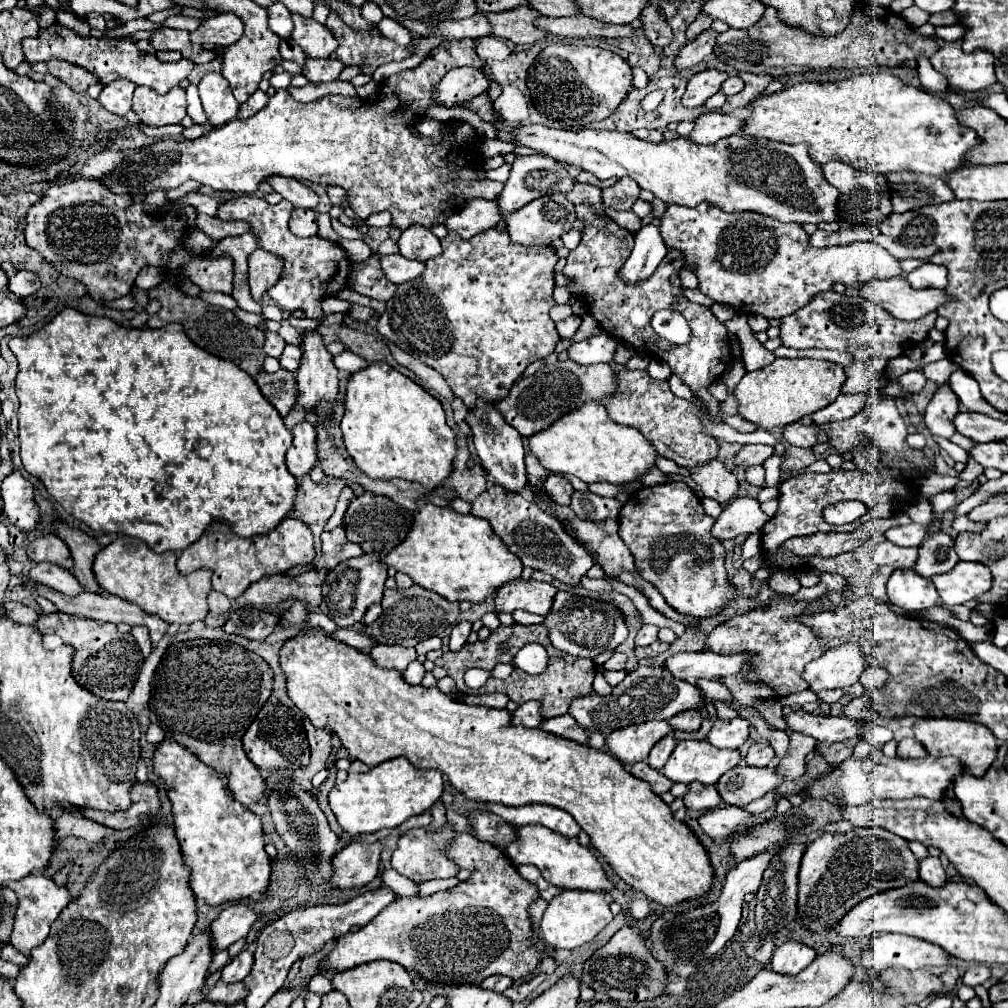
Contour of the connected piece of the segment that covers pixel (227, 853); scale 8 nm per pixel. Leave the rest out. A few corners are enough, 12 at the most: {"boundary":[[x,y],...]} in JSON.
{"boundary":[[166,738],[166,780],[190,888],[210,906],[266,894],[260,816]]}

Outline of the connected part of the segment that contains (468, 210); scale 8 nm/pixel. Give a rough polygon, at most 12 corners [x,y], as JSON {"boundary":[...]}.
{"boundary":[[470,200],[446,220],[446,228],[470,240],[496,228],[496,200]]}

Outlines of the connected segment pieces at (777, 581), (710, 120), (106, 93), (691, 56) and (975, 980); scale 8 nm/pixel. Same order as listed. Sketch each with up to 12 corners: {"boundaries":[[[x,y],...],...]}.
{"boundaries":[[[784,572],[772,574],[768,584],[780,594],[796,594],[798,580]],[[720,112],[694,120],[686,140],[714,144],[742,134],[742,120]],[[116,80],[104,86],[98,102],[112,114],[132,108],[134,82]],[[706,30],[686,44],[674,58],[674,68],[684,70],[712,52],[718,32]],[[968,966],[962,984],[984,984],[992,974],[988,966]]]}

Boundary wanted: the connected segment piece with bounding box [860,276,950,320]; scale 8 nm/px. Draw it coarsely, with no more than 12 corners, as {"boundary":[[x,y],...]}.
{"boundary":[[904,276],[870,280],[860,294],[900,320],[922,318],[944,290],[910,288]]}

